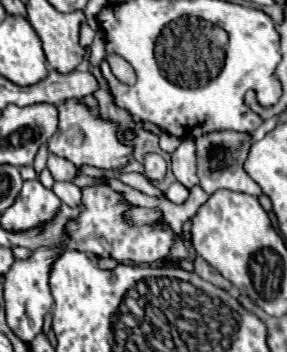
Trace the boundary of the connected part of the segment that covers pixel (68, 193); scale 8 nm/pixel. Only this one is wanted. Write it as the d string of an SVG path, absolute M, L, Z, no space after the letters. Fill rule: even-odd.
M55 183L53 185L55 195L69 207L79 207L81 205L81 187L77 187L75 183Z

